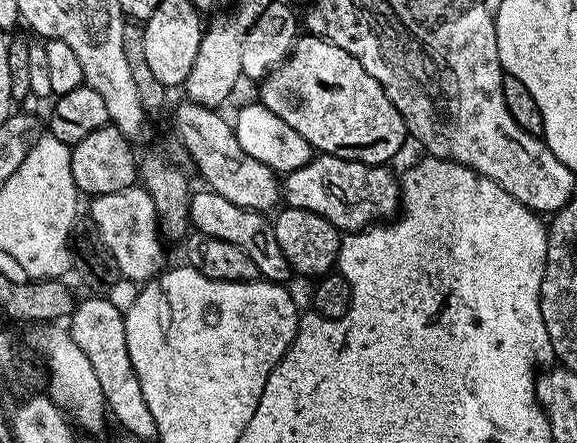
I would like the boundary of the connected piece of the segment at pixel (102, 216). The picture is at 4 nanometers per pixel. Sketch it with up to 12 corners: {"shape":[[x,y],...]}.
{"shape":[[145,187],[98,194],[88,217],[121,278],[144,284],[166,269]]}

